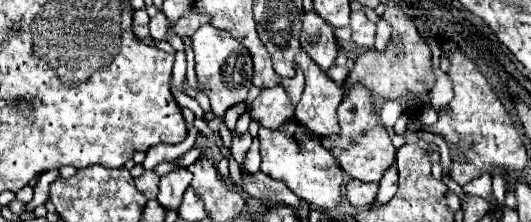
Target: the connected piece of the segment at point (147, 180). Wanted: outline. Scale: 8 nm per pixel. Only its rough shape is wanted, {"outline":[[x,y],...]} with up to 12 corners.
{"outline":[[146,170],[136,178],[136,188],[146,198],[156,198],[160,176]]}

